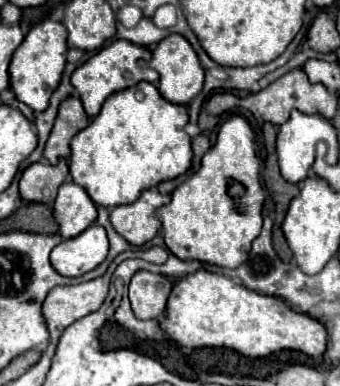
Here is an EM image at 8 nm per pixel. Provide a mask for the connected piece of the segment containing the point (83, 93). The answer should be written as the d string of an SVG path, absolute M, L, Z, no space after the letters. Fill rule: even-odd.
M114 40L106 48L102 48L98 54L94 54L88 62L78 66L72 74L72 86L78 90L88 116L94 118L100 112L100 108L108 96L112 96L124 88L136 86L142 80L156 82L160 74L150 64L146 64L150 58L152 58L152 52L148 48L132 44L128 40Z

